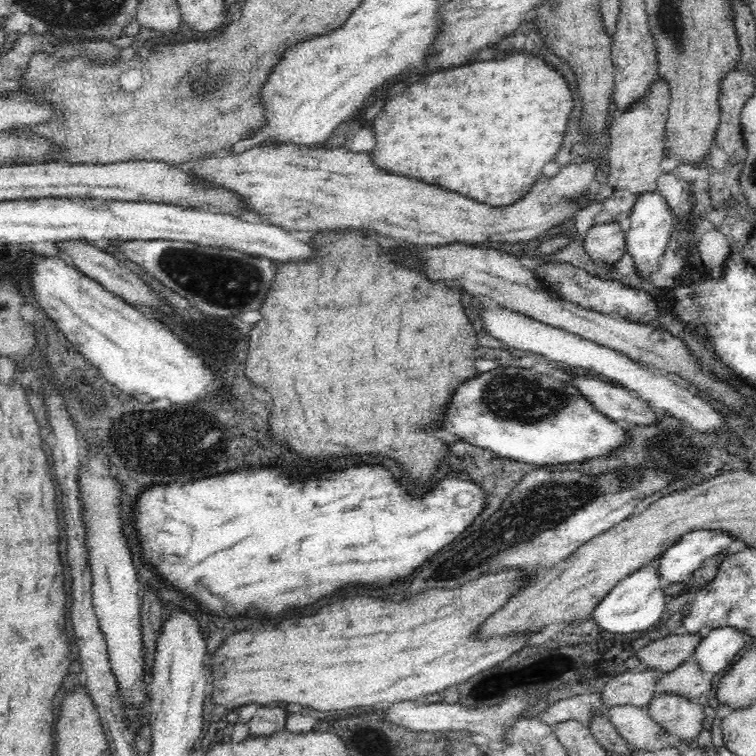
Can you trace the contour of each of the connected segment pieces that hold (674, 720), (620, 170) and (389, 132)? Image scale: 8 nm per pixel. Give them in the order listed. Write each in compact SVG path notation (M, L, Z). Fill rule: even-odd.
M658 695L650 703L650 717L666 730L668 735L678 736L685 746L696 744L704 731L706 714L698 701L671 696Z
M662 79L650 87L644 99L633 104L628 111L616 115L608 128L607 138L610 142L608 150L608 184L616 190L626 190L630 194L640 195L657 192L658 178L665 172L662 170L662 144L664 144L665 128L669 117L670 91Z
M514 54L492 62L472 62L412 83L410 88L404 92L400 90L373 112L366 124L374 131L376 145L368 155L380 172L406 178L416 176L414 180L422 180L424 184L450 190L479 203L507 207L530 190L534 180L540 178L544 164L556 156L572 106L566 81L540 58Z

